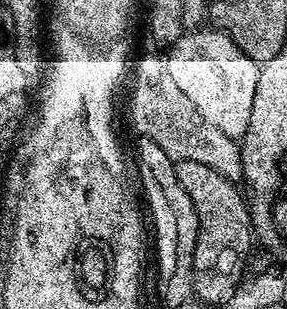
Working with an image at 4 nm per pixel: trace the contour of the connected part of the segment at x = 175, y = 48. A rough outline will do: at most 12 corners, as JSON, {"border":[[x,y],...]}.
{"border":[[186,32],[168,50],[195,111],[240,139],[261,74],[226,33]]}

